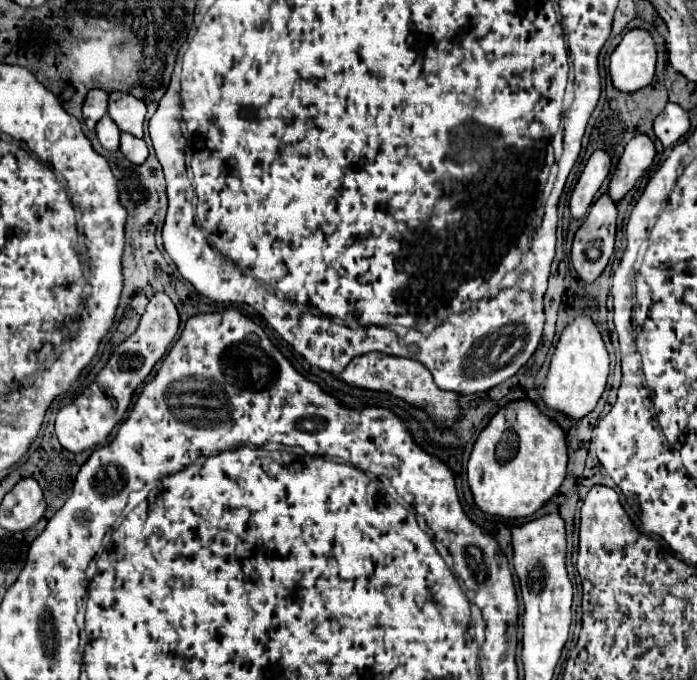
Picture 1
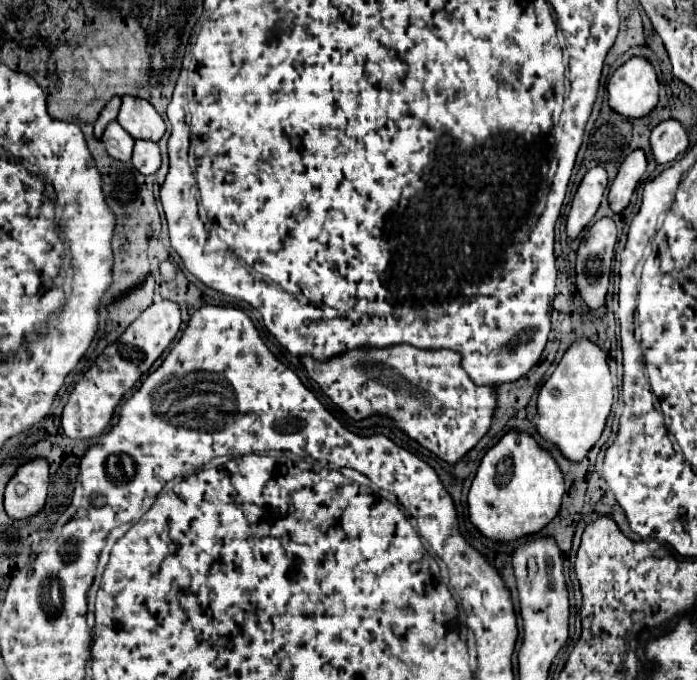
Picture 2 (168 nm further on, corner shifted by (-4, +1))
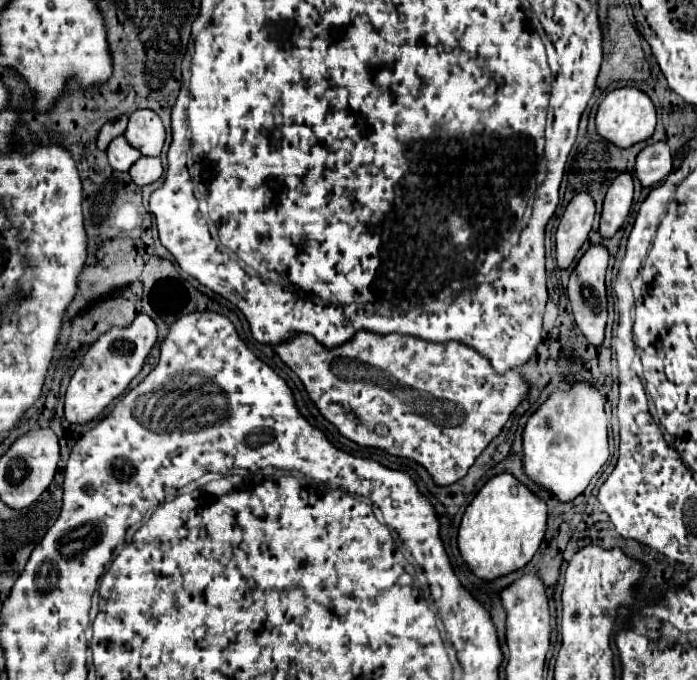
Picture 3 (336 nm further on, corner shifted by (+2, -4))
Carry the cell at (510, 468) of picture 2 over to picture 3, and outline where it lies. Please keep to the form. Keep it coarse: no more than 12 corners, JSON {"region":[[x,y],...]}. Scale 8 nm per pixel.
{"region":[[511,474],[491,478],[459,526],[477,578],[521,570],[547,504]]}

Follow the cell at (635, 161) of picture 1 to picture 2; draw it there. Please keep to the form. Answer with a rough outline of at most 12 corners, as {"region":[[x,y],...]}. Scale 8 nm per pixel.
{"region":[[635,149],[609,187],[609,205],[621,213],[647,169],[647,155]]}

